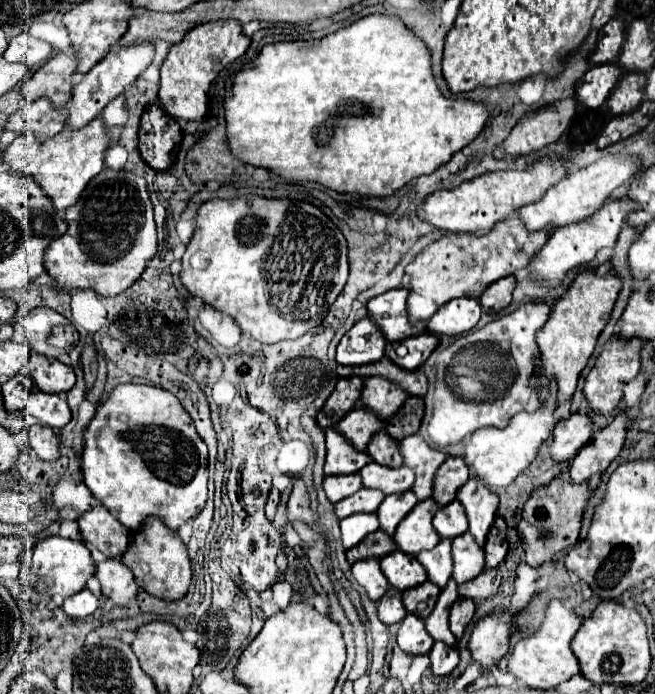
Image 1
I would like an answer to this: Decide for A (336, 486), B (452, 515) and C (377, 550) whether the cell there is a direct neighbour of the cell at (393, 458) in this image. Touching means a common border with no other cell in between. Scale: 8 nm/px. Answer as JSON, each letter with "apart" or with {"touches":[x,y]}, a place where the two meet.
{"A":"apart","B":"apart","C":"apart"}

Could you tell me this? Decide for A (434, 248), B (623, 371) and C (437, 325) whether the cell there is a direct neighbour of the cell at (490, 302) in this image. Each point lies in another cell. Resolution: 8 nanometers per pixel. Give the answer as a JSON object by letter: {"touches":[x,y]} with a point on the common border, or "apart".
{"A":{"touches":[496,281]},"B":"apart","C":{"touches":[479,304]}}

